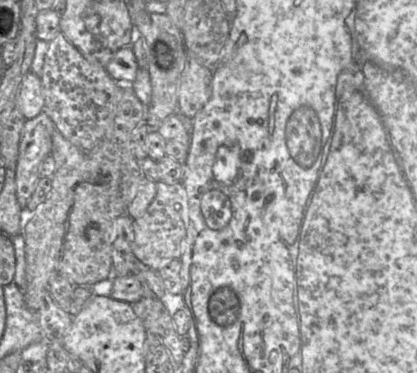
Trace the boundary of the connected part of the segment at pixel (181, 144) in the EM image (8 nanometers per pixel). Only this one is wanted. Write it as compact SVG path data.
M180 115L169 116L157 130L166 142L166 155L184 165L190 149L191 135Z

